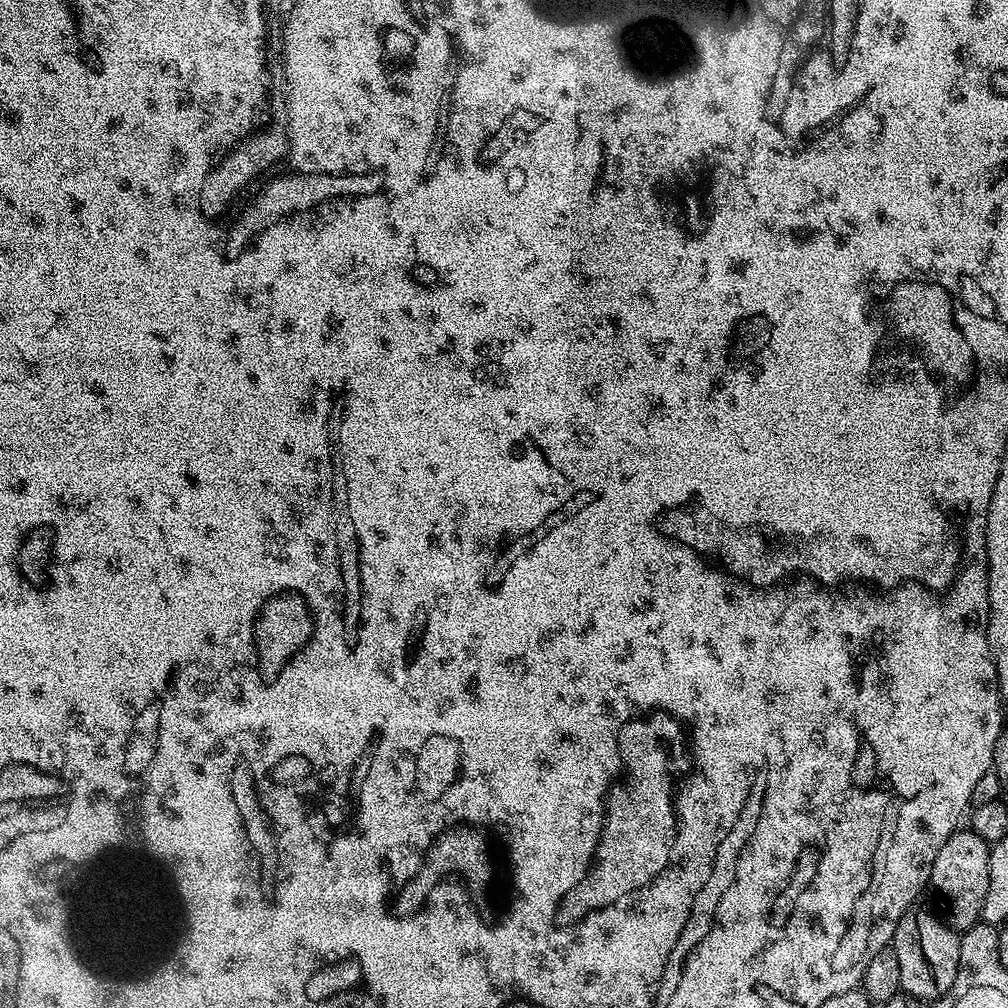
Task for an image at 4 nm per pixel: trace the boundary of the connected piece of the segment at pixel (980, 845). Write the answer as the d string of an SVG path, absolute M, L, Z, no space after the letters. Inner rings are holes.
M957 830L942 842L938 858L934 858L928 875L930 892L936 895L939 915L945 924L964 933L973 928L983 914L983 902L990 885L990 844L971 830Z

